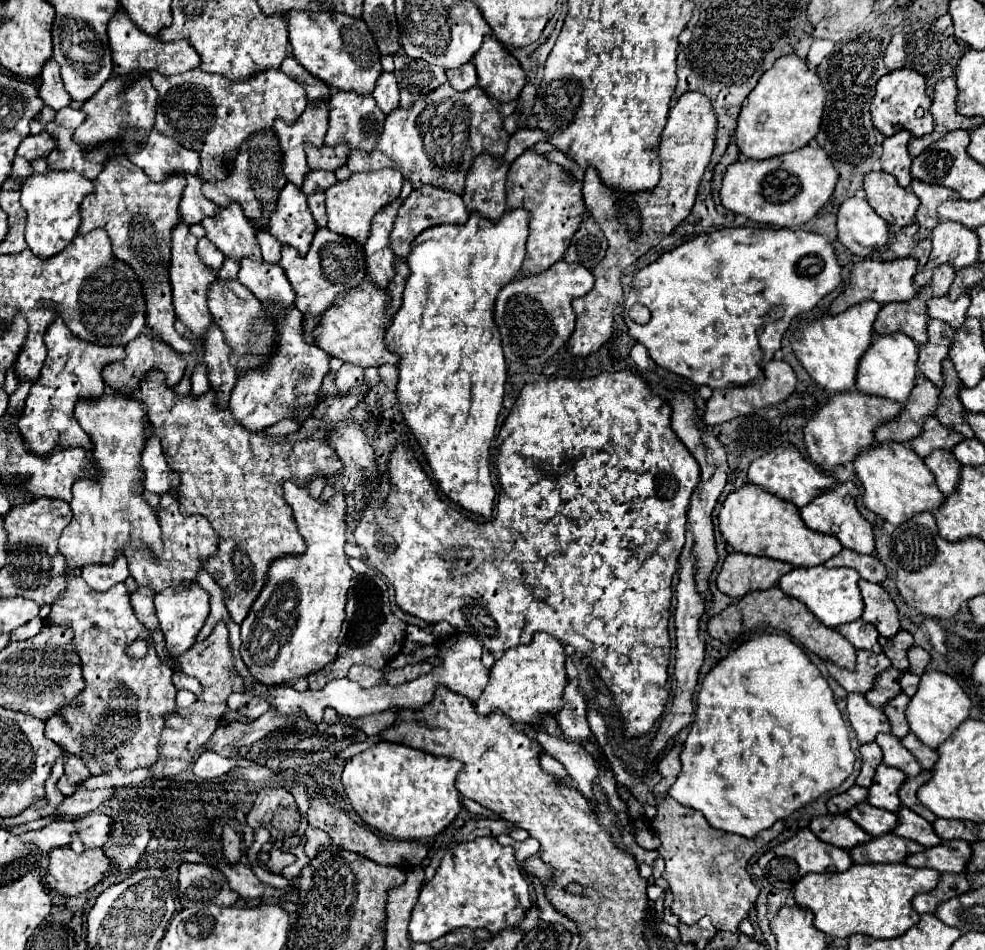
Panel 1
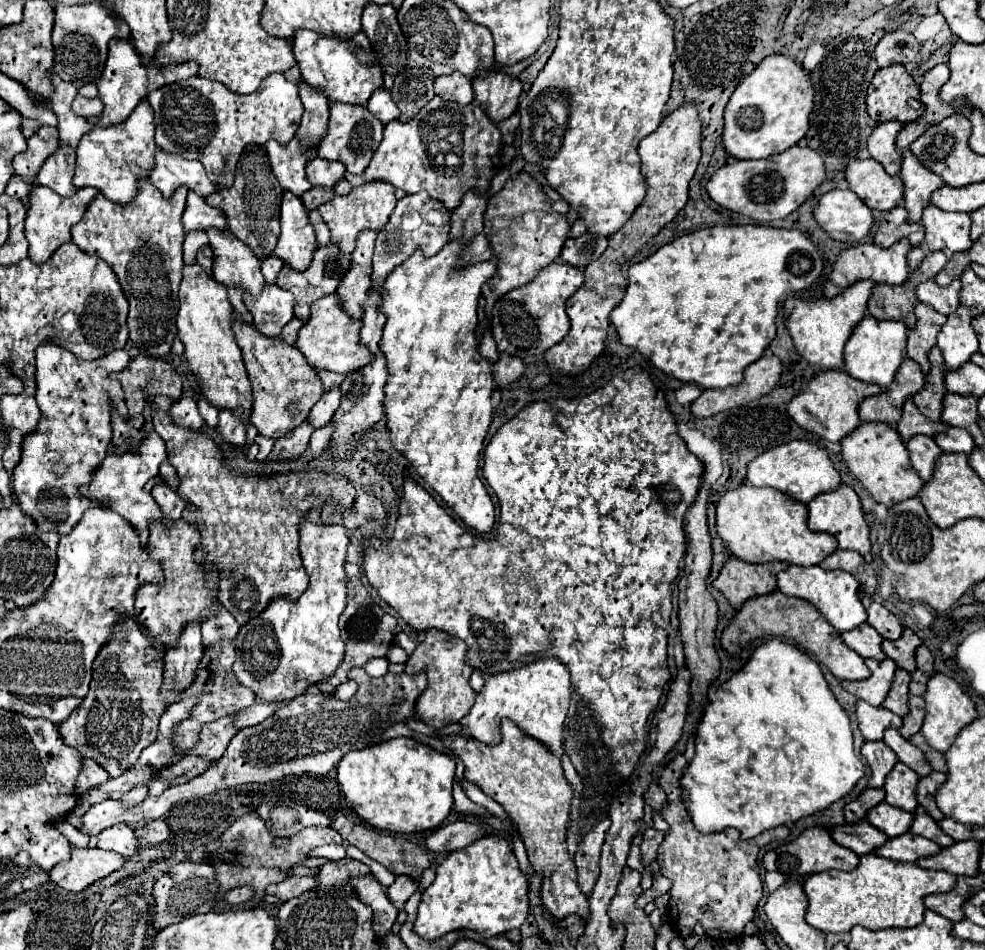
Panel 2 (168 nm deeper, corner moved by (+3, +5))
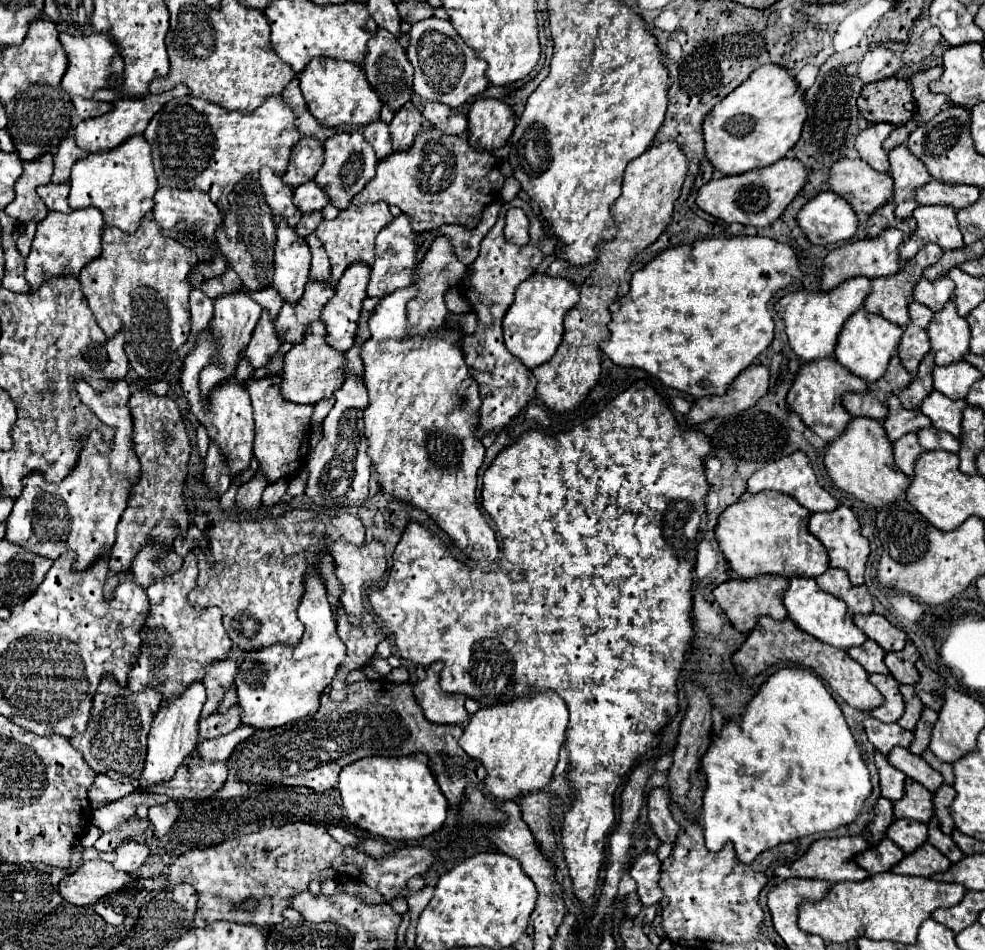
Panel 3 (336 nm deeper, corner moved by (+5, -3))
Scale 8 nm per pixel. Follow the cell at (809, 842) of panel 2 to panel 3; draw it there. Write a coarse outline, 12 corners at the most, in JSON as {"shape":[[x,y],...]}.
{"shape":[[862,836],[816,840],[776,876],[860,882],[856,864],[870,844]]}

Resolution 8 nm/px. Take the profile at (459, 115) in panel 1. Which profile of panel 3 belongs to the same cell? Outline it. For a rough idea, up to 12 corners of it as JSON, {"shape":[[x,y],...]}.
{"shape":[[430,128],[378,162],[354,204],[412,230],[476,228],[504,176],[466,136]]}

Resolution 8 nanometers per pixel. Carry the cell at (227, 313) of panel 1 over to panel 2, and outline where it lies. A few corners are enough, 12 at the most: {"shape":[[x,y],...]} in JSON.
{"shape":[[232,310],[252,424],[280,438],[324,392],[296,346]]}

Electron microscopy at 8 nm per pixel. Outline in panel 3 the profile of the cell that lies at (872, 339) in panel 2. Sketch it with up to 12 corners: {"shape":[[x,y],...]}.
{"shape":[[860,308],[834,358],[872,384],[896,354],[902,328]]}

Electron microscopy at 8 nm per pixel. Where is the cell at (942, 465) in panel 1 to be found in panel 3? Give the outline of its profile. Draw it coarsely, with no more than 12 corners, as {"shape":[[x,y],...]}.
{"shape":[[904,434],[892,444],[894,462],[906,476],[914,474],[914,462],[924,452],[918,436]]}

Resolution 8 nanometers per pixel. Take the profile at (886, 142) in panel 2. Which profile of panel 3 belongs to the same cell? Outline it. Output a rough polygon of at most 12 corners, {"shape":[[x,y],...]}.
{"shape":[[870,124],[854,140],[860,158],[888,172],[882,142],[894,126]]}

